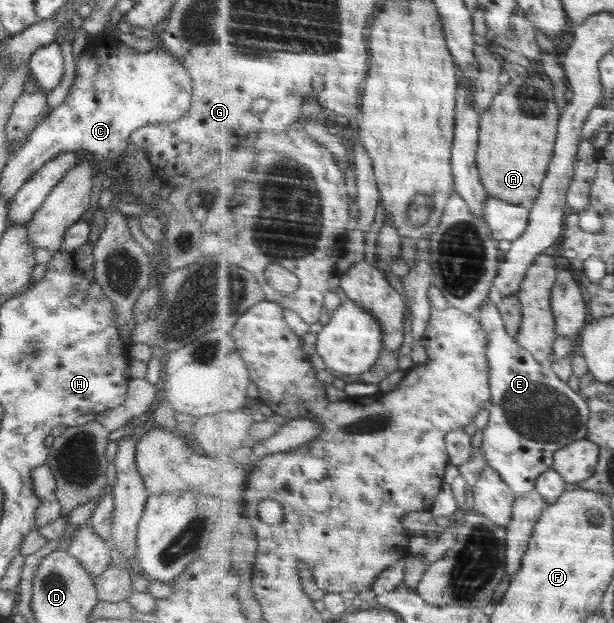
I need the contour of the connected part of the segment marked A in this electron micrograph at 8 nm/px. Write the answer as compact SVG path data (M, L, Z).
M532 69L513 78L496 96L492 107L482 114L478 154L482 179L490 191L490 196L514 204L522 204L526 200L536 201L539 198L547 179L548 169L551 169L550 163L554 159L562 114L562 109L556 103L554 85Z

